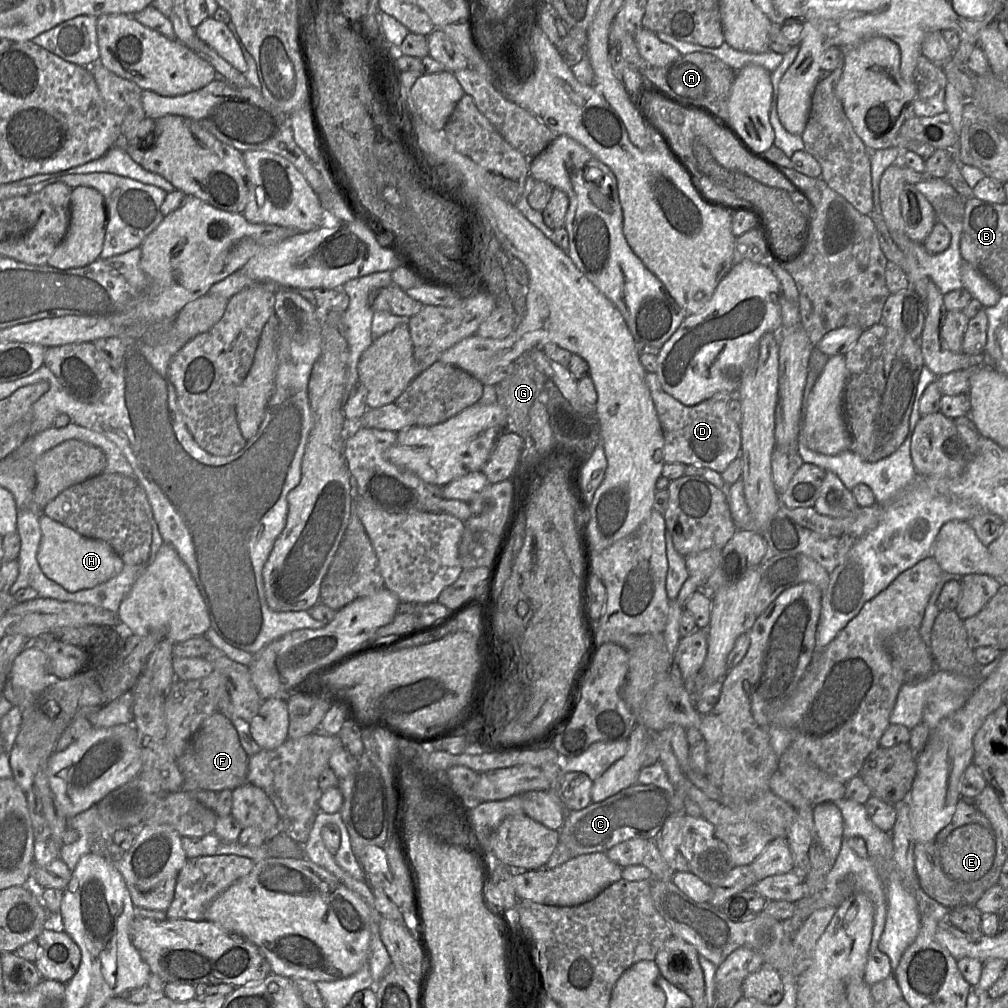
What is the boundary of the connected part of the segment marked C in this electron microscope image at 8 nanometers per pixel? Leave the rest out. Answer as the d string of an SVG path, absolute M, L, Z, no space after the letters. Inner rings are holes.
M638 782L598 803L582 810L568 812L559 829L559 843L565 845L571 856L606 852L611 847L635 838L653 840L665 821L674 813L673 790Z

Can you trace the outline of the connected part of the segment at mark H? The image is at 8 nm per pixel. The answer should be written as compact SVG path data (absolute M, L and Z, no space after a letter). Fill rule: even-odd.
M45 514L40 515L39 523L41 540L37 551L38 564L46 576L66 590L76 592L93 588L122 571L124 562L106 541L80 534Z

